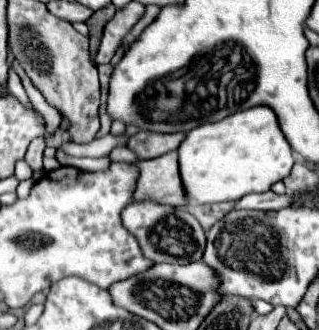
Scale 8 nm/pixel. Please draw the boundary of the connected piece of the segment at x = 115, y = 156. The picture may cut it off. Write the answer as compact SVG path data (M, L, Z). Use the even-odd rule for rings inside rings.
M117 146L107 154L109 160L113 162L139 162L139 158L135 156L135 152L131 152L131 148L127 146Z

